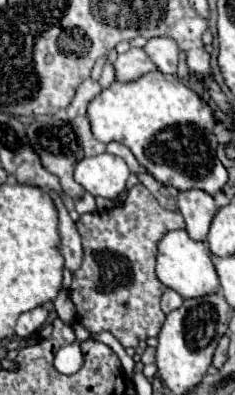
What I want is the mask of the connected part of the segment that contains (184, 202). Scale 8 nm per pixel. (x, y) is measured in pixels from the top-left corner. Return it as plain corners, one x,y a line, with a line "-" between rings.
200,189
182,191
178,195
178,211
186,221
186,231
190,233
190,237
198,241
206,241
208,225
216,213
214,199

